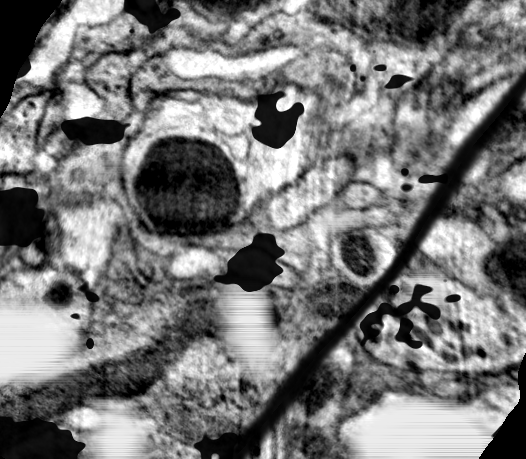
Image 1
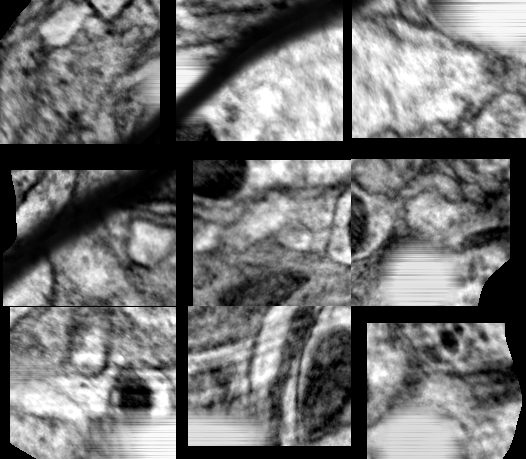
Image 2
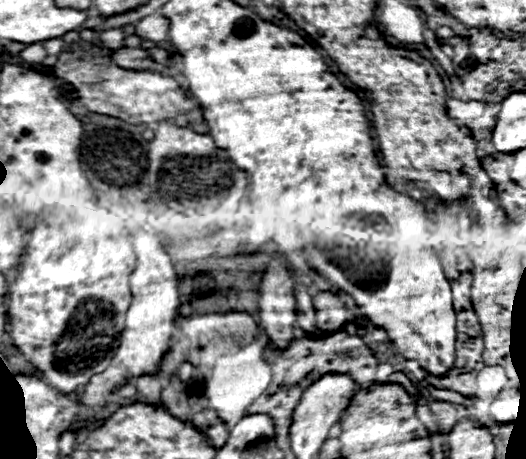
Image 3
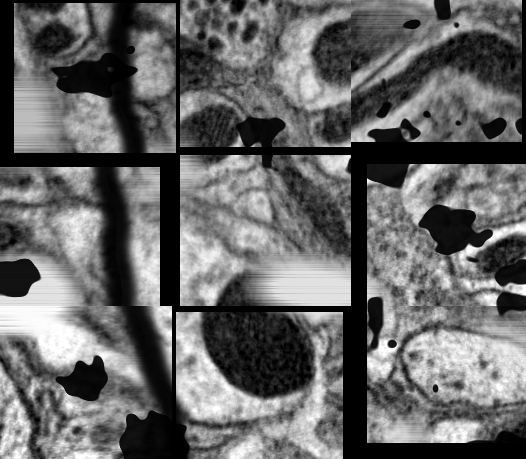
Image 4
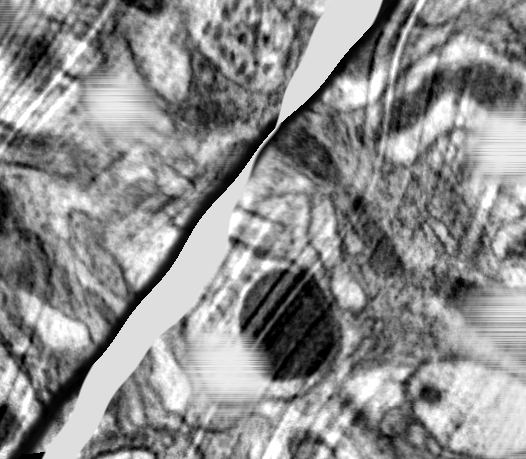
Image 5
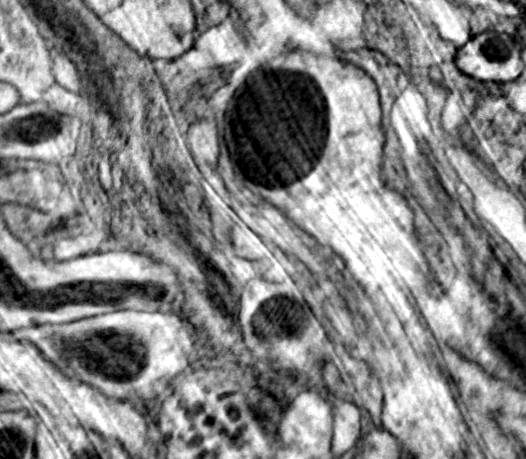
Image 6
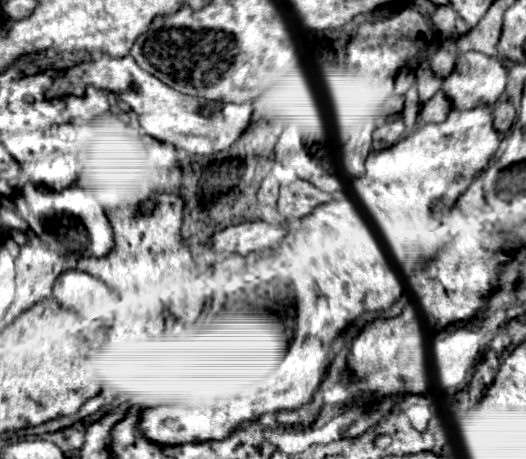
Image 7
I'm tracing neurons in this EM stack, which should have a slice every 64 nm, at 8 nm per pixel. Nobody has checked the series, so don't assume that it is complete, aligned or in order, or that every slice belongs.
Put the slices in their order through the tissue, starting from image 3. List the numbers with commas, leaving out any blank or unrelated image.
3, 7, 2, 4, 6, 5, 1

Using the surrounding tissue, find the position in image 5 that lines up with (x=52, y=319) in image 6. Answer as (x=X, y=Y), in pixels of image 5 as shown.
(x=421, y=64)

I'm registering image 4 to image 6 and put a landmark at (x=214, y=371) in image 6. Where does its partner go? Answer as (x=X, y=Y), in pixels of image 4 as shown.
(x=249, y=72)

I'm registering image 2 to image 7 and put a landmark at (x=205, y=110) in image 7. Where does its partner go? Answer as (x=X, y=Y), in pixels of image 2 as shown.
(x=303, y=326)

